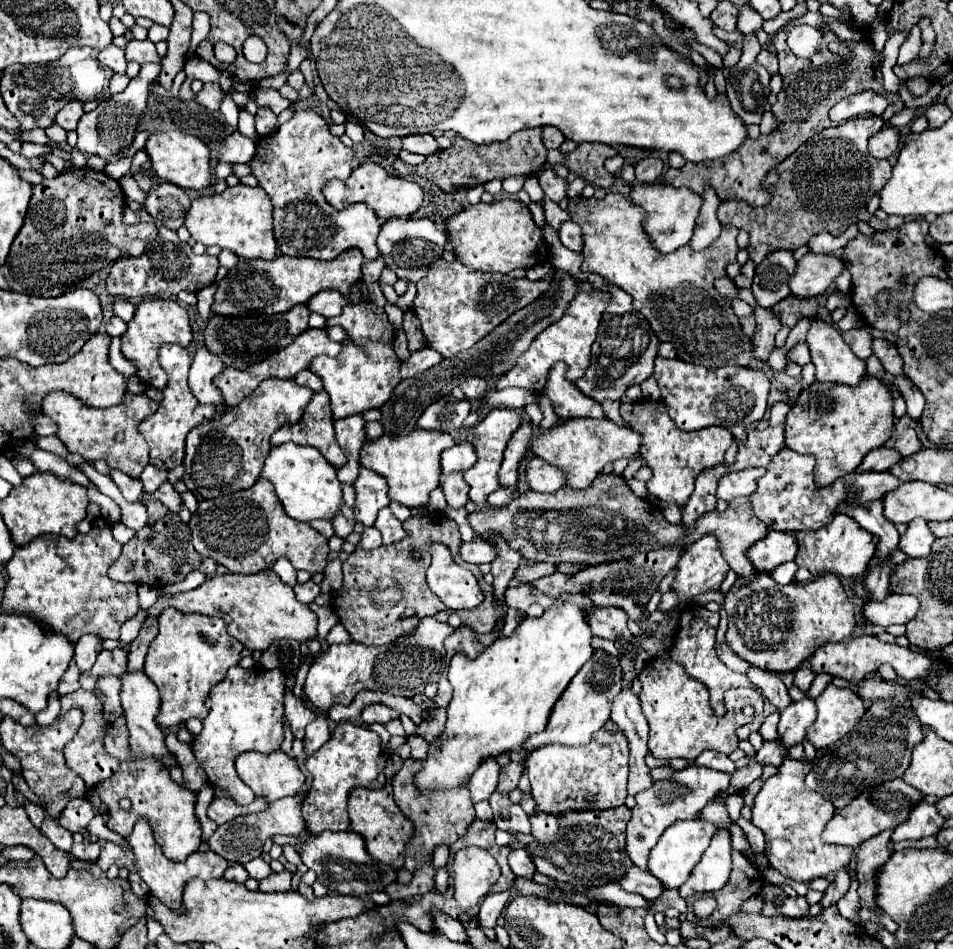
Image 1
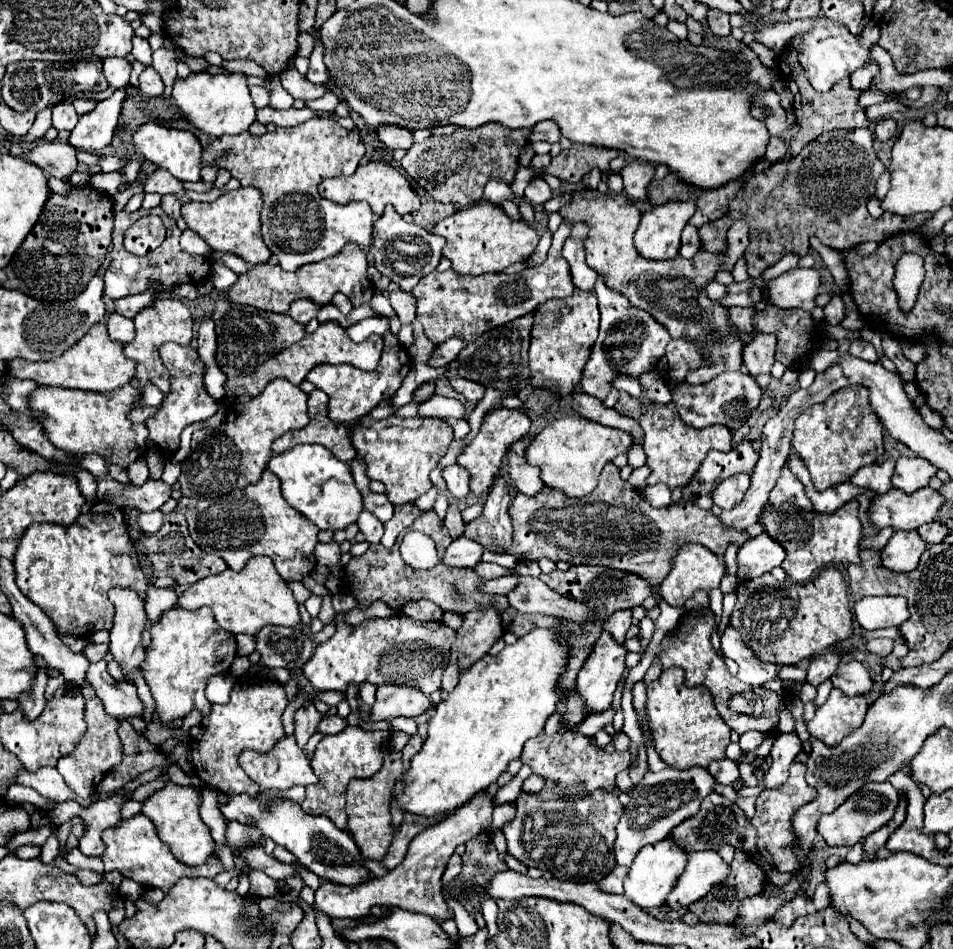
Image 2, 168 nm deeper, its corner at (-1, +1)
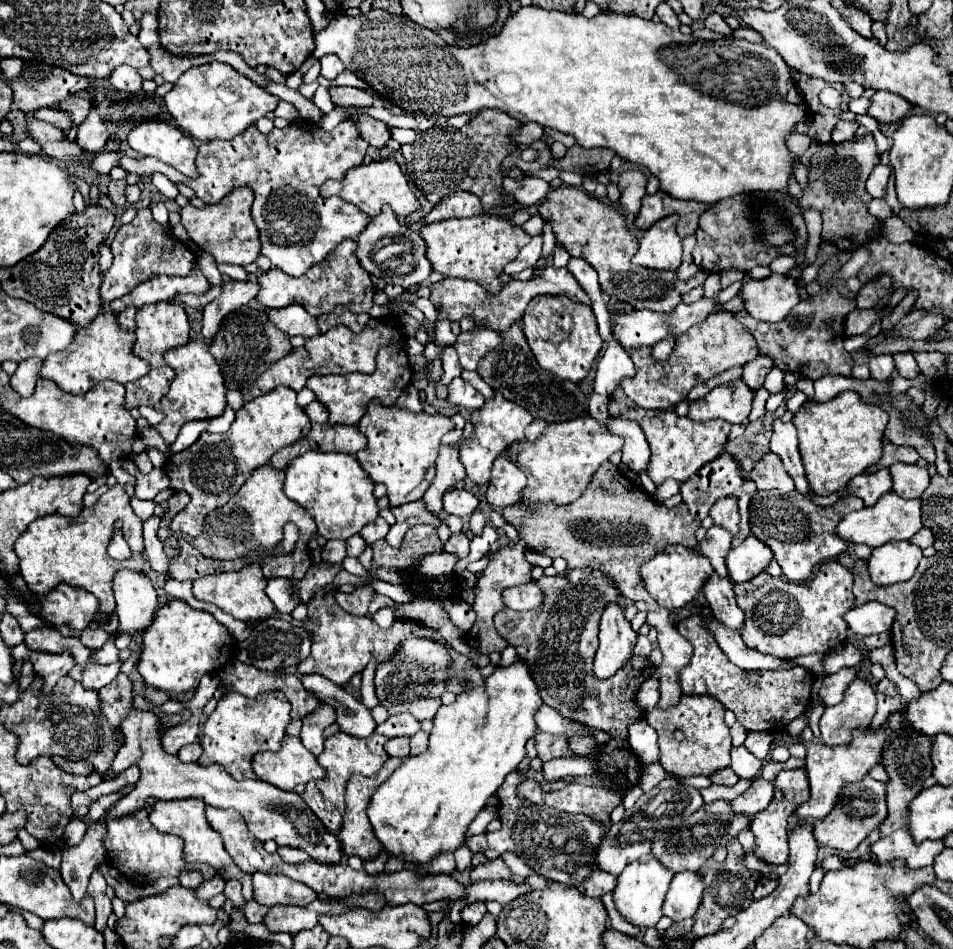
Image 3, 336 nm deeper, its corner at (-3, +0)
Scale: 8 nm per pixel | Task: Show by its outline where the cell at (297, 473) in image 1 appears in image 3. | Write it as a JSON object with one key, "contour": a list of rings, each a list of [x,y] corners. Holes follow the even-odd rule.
{"contour":[[[308,451],[308,453],[296,457],[286,469],[284,493],[292,501],[302,505],[314,517],[316,527],[318,527],[318,535],[322,535],[324,539],[348,539],[348,537],[360,533],[360,529],[366,523],[374,521],[378,517],[378,505],[376,505],[376,497],[372,495],[372,491],[374,491],[374,481],[364,473],[364,469],[356,461],[356,457],[348,455],[348,453]]]}

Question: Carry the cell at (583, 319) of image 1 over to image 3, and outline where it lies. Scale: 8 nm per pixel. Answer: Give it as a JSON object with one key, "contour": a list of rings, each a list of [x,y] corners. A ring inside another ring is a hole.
{"contour":[[[560,295],[534,297],[522,317],[522,331],[540,367],[548,369],[560,379],[574,383],[580,383],[588,375],[594,359],[602,349],[602,337],[598,333],[592,309]]]}

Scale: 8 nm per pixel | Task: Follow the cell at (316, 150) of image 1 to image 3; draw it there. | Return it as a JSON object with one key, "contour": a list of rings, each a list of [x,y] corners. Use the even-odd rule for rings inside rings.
{"contour":[[[294,121],[284,129],[272,129],[268,135],[260,133],[256,125],[250,125],[244,133],[236,135],[228,141],[208,141],[202,143],[196,157],[198,177],[190,179],[184,177],[180,171],[172,169],[170,165],[164,165],[162,161],[156,161],[152,157],[132,159],[128,155],[122,155],[120,167],[124,167],[128,173],[134,175],[152,175],[152,173],[164,173],[172,183],[184,183],[188,185],[196,197],[200,197],[204,203],[218,203],[228,191],[236,187],[250,187],[254,191],[254,203],[252,203],[252,217],[260,231],[260,243],[262,243],[262,255],[266,255],[272,265],[282,269],[288,275],[300,277],[316,263],[324,261],[324,257],[340,245],[344,239],[356,239],[362,229],[368,225],[370,217],[362,213],[352,203],[346,203],[342,199],[324,199],[320,195],[320,185],[327,180],[344,179],[346,171],[350,167],[358,167],[364,161],[368,143],[358,137],[356,127],[352,121],[342,121],[336,129],[324,131],[320,125],[312,125],[306,121]]]}

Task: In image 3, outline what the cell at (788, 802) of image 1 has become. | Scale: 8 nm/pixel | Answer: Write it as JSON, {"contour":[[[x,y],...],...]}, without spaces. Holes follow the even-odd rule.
{"contour":[[[790,769],[790,771],[780,771],[778,777],[774,779],[774,797],[770,805],[758,813],[752,819],[752,831],[756,835],[756,845],[754,845],[754,855],[764,859],[770,865],[782,865],[788,861],[788,841],[786,841],[786,823],[790,813],[793,813],[804,801],[810,797],[810,785],[804,769]]]}

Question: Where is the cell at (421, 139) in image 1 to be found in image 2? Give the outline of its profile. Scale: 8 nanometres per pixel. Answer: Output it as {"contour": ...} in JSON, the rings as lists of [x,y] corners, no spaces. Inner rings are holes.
{"contour":[[[378,126],[376,132],[378,132],[378,138],[390,150],[396,150],[396,148],[410,150],[412,144],[414,144],[414,134],[410,130],[406,130],[406,128],[398,128],[398,126]]]}

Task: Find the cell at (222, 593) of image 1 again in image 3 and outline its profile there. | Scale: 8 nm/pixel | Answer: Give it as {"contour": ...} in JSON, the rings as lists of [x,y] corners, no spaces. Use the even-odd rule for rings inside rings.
{"contour":[[[252,563],[248,567],[244,567],[242,571],[234,571],[234,573],[218,573],[218,575],[208,575],[208,577],[200,577],[194,581],[194,597],[206,603],[214,603],[218,605],[224,613],[234,615],[240,621],[248,621],[248,619],[266,619],[272,615],[274,605],[272,601],[266,597],[264,593],[266,587],[266,579],[262,575],[260,563]]]}

